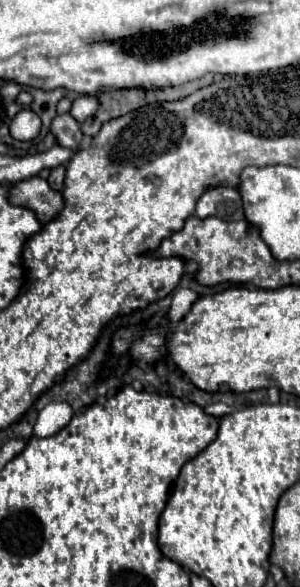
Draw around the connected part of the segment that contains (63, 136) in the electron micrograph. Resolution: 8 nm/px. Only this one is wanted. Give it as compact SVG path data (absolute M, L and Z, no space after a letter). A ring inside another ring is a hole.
M69 113L57 115L57 117L53 119L51 123L51 133L57 137L59 145L69 147L69 149L77 149L79 143L81 143L81 137L83 137L79 123L77 123Z

